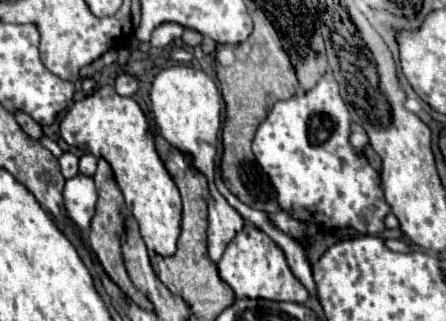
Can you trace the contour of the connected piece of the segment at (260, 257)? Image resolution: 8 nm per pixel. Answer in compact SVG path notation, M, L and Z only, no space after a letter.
M245 229L241 231L225 249L223 259L217 263L221 279L235 291L235 295L249 299L269 299L269 301L293 301L305 303L309 291L293 277L283 251L261 231Z

